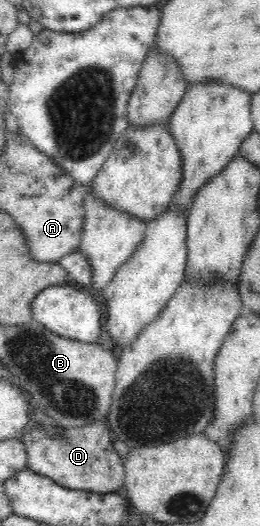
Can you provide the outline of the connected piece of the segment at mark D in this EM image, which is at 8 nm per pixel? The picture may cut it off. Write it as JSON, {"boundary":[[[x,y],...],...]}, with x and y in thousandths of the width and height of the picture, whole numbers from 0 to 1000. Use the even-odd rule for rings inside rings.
{"boundary":[[[392,798],[327,802],[319,810],[296,814],[242,816],[238,827],[215,835],[188,831],[173,816],[123,816],[85,833],[85,842],[104,861],[100,890],[142,903],[192,909],[227,924],[273,932],[346,932],[381,939],[450,935],[477,924],[477,880],[442,861],[431,821]]]}

